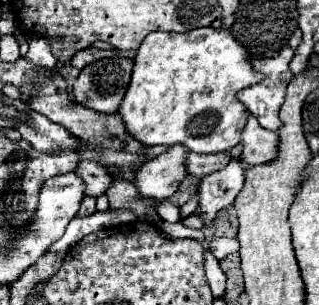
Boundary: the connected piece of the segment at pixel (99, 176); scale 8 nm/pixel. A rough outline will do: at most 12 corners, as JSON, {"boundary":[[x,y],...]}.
{"boundary":[[80,159],[74,173],[84,193],[102,195],[112,177],[92,159]]}

